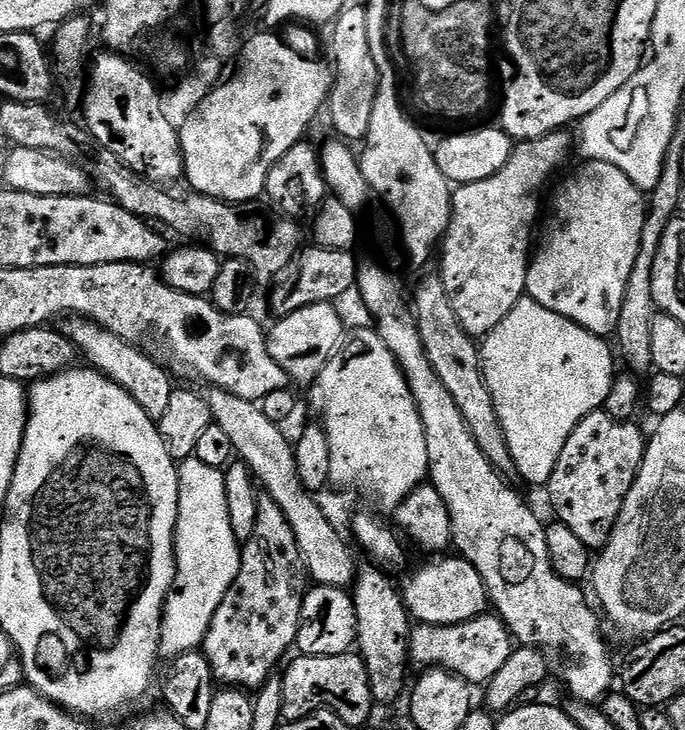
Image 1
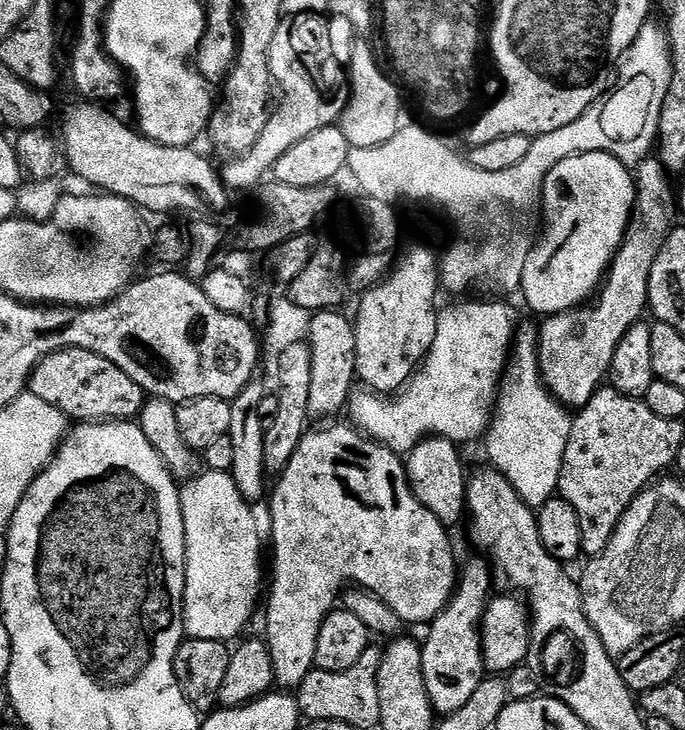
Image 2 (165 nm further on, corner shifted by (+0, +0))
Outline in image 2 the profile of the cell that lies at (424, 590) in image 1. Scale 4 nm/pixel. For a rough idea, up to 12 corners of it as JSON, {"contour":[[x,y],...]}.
{"contour":[[305,431],[272,496],[266,643],[313,671],[346,585],[409,625],[458,559],[397,453]]}

